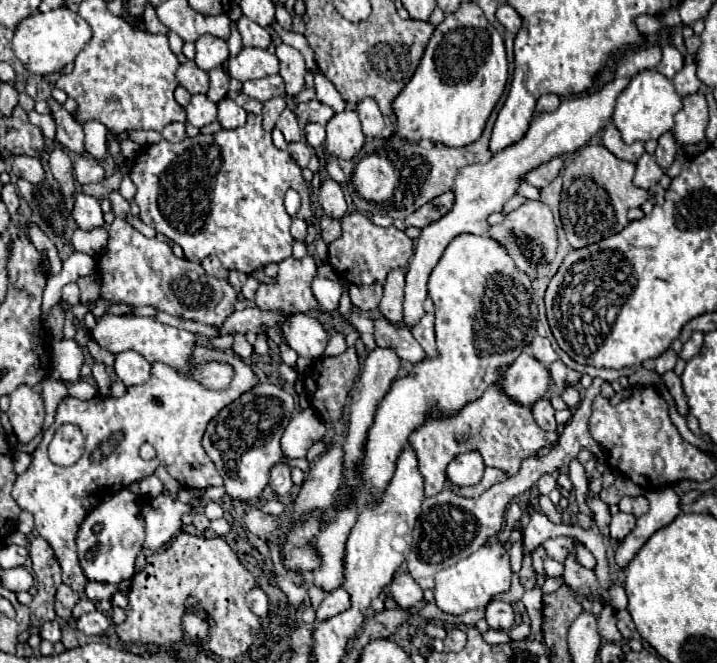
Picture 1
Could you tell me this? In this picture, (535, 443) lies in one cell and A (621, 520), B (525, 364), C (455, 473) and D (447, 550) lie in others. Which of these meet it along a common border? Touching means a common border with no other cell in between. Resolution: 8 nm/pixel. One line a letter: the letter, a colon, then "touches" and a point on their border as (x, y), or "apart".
A: apart
B: touches (510, 398)
C: touches (463, 453)
D: touches (520, 466)

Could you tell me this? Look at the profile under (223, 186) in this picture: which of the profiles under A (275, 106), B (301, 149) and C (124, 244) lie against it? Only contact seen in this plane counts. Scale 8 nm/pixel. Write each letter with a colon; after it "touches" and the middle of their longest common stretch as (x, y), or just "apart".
A: touches (262, 125)
B: touches (294, 159)
C: touches (192, 261)

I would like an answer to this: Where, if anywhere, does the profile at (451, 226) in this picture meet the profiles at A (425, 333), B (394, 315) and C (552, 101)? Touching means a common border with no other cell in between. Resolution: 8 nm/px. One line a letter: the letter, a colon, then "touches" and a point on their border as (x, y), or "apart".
A: touches (418, 320)
B: touches (403, 295)
C: touches (554, 110)

